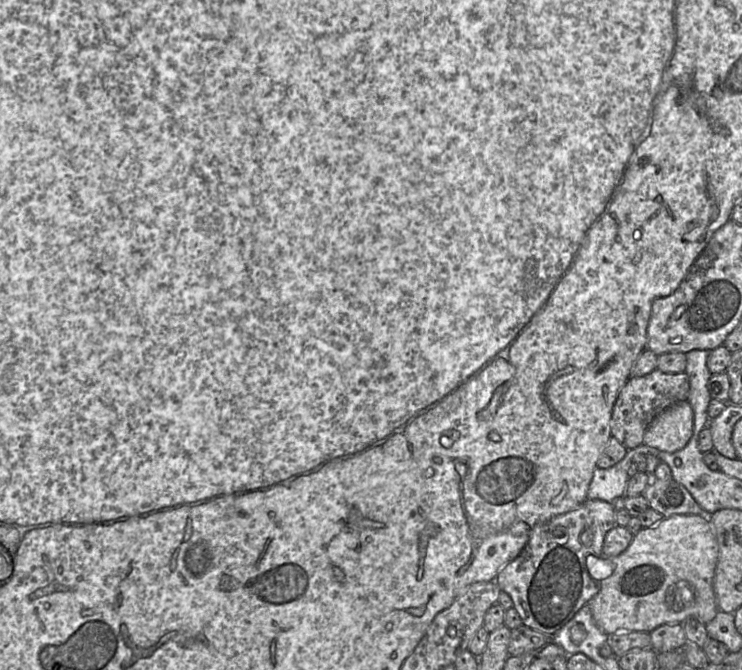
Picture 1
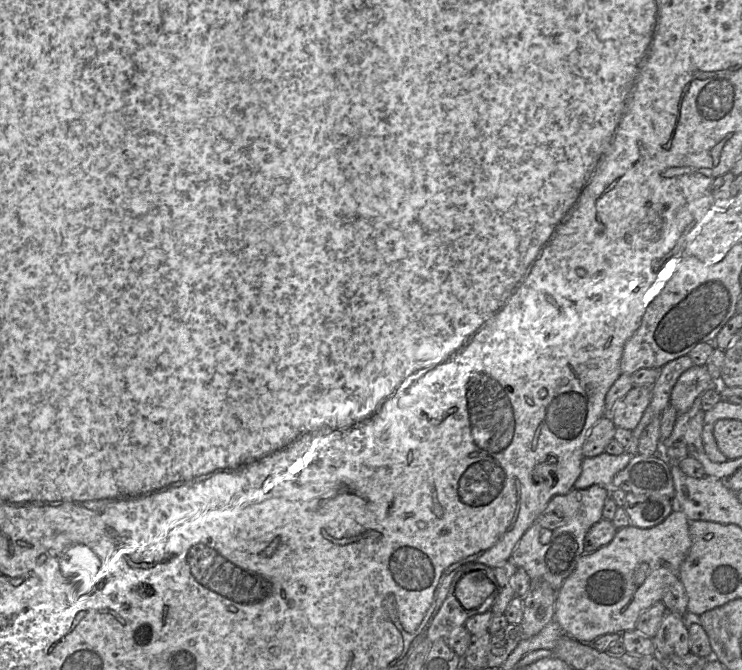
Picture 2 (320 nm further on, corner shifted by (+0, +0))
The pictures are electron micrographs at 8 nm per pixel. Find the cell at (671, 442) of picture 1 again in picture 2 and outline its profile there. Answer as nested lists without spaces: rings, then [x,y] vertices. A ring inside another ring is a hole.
[[[693,365],[678,377],[670,394],[670,404],[678,414],[685,413],[699,395],[716,388],[717,382],[713,381],[705,365]]]

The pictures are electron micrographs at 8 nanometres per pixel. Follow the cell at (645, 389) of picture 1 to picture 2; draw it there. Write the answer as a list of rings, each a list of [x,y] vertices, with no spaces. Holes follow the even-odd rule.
[[[633,386],[624,397],[617,401],[609,418],[616,428],[633,431],[650,404],[651,398],[651,386]]]

